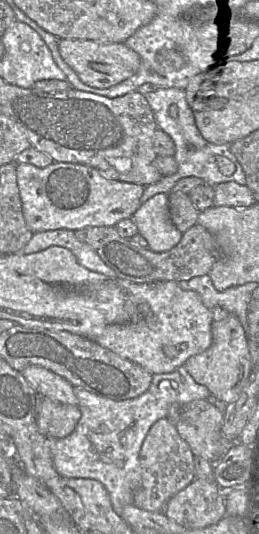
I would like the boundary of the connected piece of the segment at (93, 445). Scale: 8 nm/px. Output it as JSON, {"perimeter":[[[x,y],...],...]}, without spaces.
{"perimeter":[[[185,366],[171,373],[152,375],[148,390],[128,400],[114,401],[74,387],[81,418],[74,431],[64,438],[50,438],[54,468],[62,477],[87,478],[99,481],[107,490],[112,507],[122,514],[125,506],[133,504],[135,491],[140,486],[140,450],[152,425],[166,418],[171,404],[186,405],[193,400],[207,399],[211,393],[198,384]]]}

